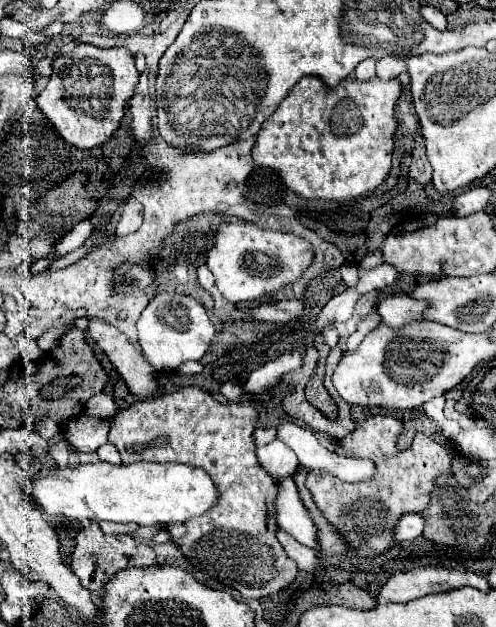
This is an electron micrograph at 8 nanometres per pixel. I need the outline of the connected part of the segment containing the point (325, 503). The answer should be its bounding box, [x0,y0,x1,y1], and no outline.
[305,416,455,558]

